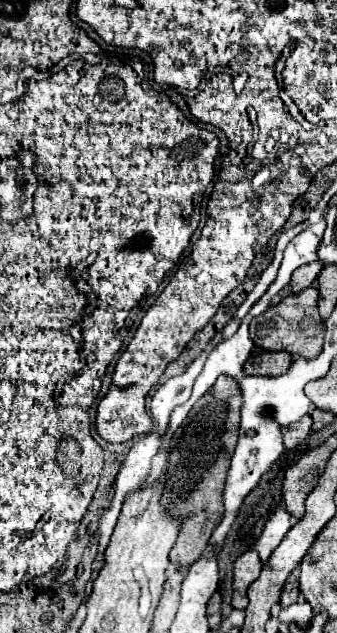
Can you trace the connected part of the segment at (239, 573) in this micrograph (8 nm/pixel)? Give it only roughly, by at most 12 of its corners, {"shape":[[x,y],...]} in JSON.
{"shape":[[254,549],[234,563],[232,607],[248,605],[246,591],[262,561]]}

